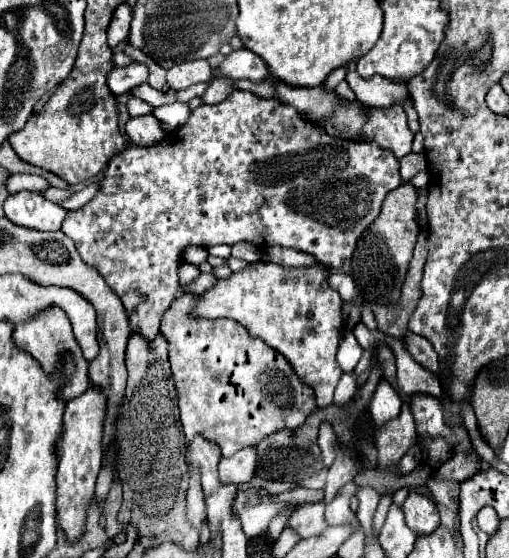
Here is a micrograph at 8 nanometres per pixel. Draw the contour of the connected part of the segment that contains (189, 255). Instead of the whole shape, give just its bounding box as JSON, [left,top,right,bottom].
[181,247,207,265]

